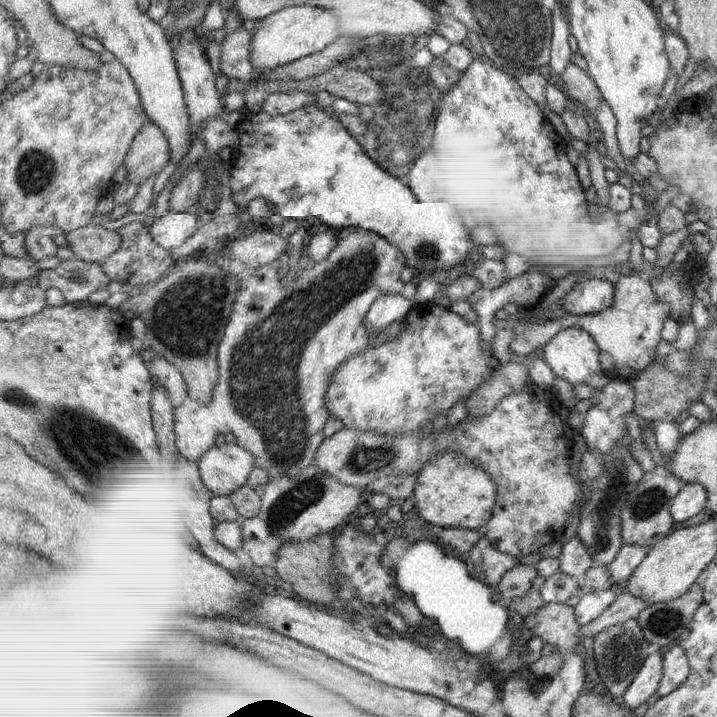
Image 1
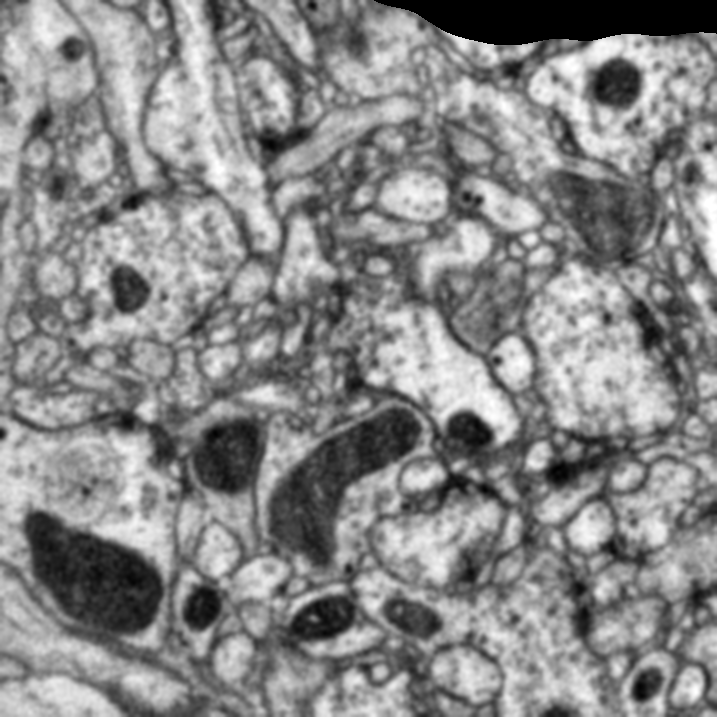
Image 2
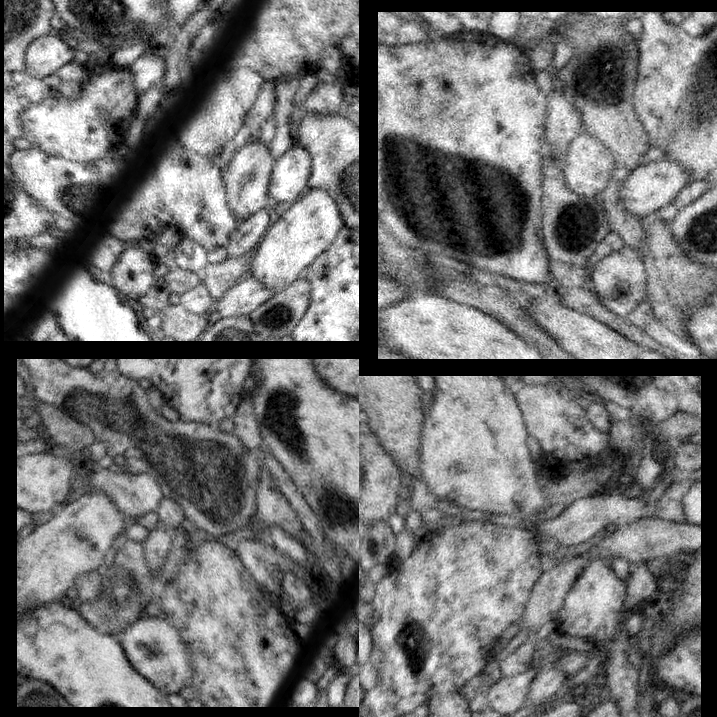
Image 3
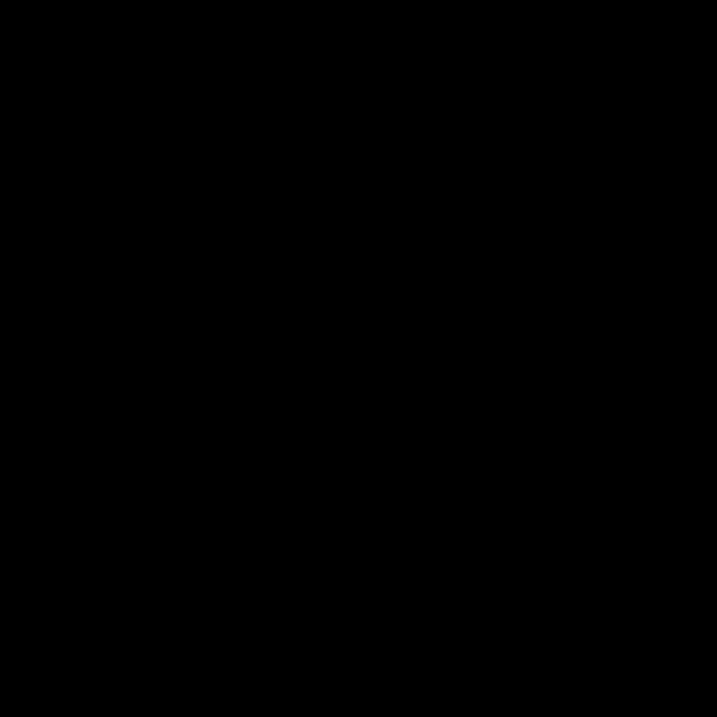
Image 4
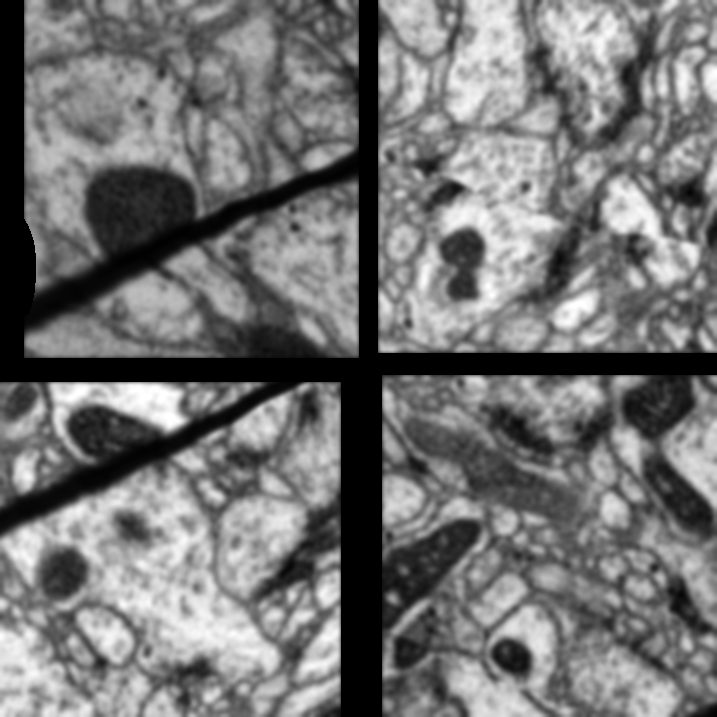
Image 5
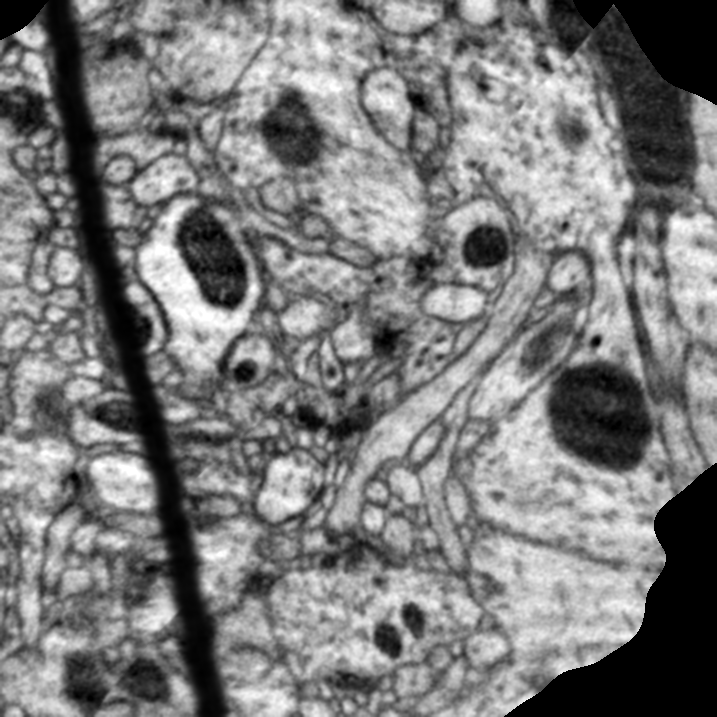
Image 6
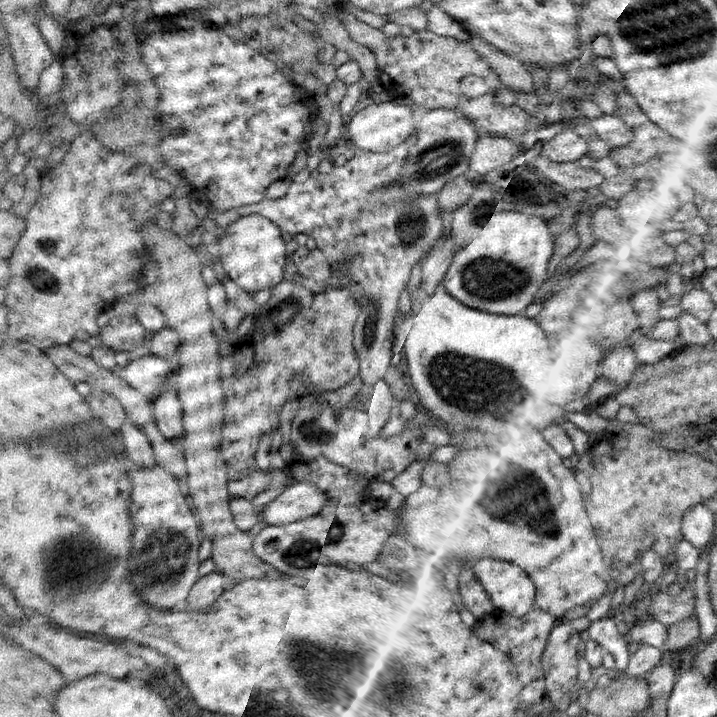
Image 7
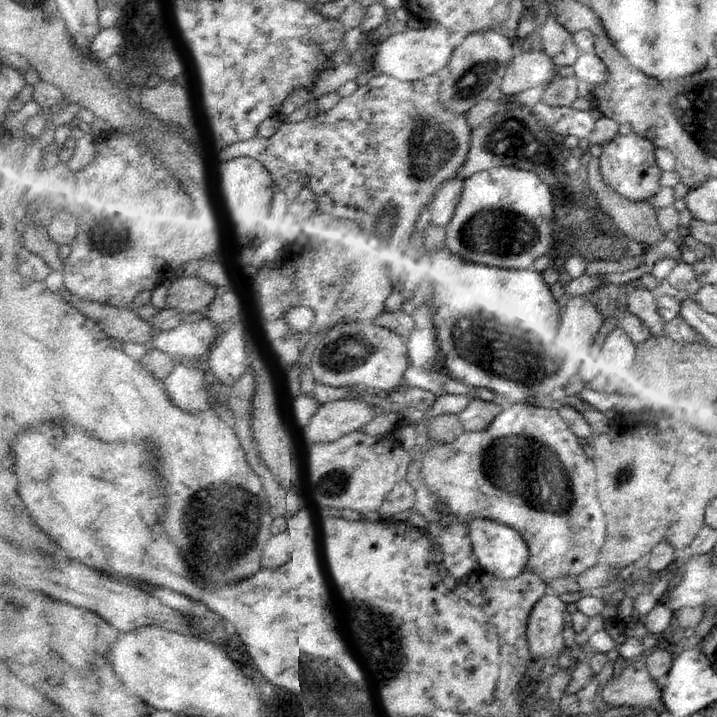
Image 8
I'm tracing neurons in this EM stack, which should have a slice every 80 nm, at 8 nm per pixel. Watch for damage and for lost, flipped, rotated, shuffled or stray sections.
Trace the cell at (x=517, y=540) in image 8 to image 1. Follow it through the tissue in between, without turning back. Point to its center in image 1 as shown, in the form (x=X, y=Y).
(x=450, y=491)

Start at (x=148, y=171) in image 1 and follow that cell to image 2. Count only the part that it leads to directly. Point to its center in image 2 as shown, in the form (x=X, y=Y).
(x=256, y=280)

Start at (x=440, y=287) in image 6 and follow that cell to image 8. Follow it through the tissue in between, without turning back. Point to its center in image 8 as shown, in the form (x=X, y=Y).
(x=336, y=420)

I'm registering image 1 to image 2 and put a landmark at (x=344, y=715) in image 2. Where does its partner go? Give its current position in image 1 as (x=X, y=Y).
(x=346, y=566)

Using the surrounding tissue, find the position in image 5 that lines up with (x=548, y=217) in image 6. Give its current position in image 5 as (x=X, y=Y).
(x=305, y=216)

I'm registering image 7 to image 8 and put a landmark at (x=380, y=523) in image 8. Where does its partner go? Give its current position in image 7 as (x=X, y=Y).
(x=376, y=573)

